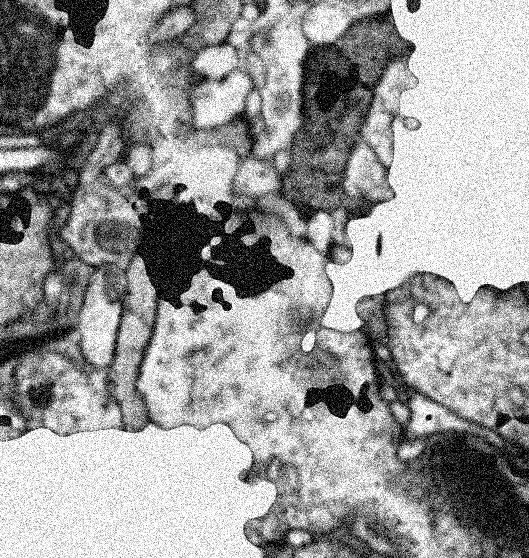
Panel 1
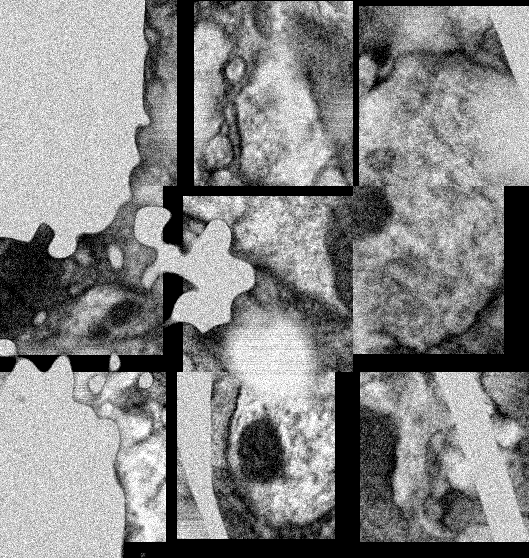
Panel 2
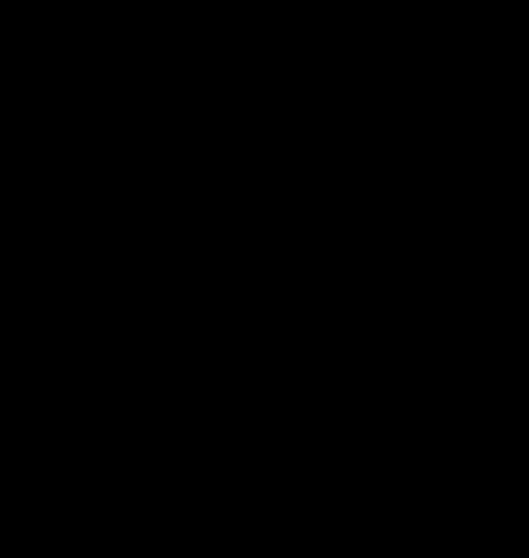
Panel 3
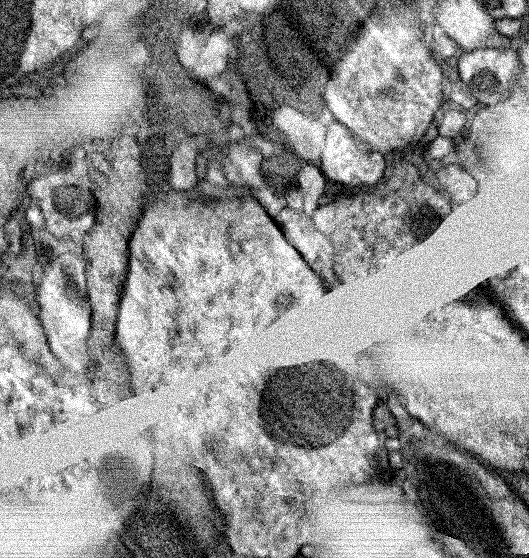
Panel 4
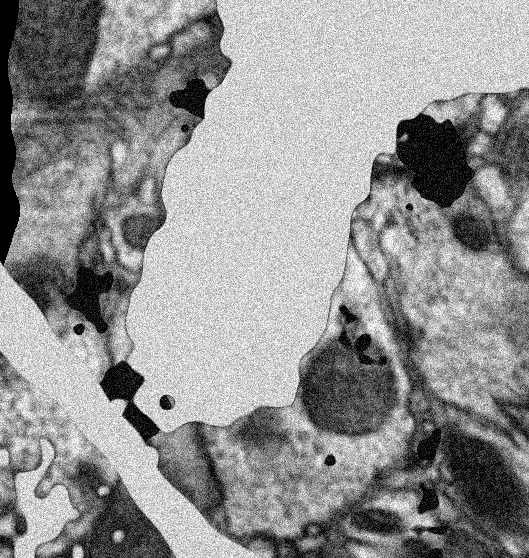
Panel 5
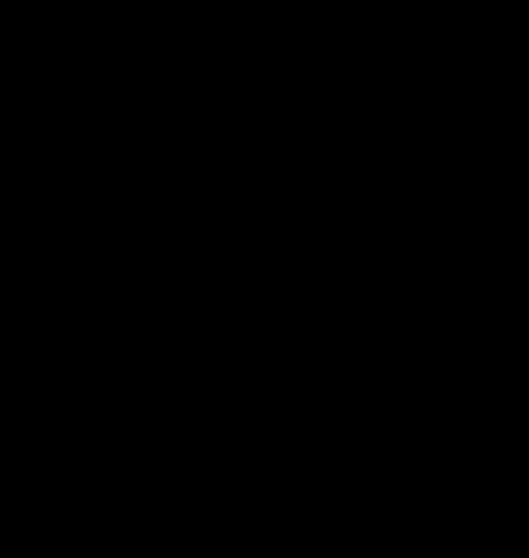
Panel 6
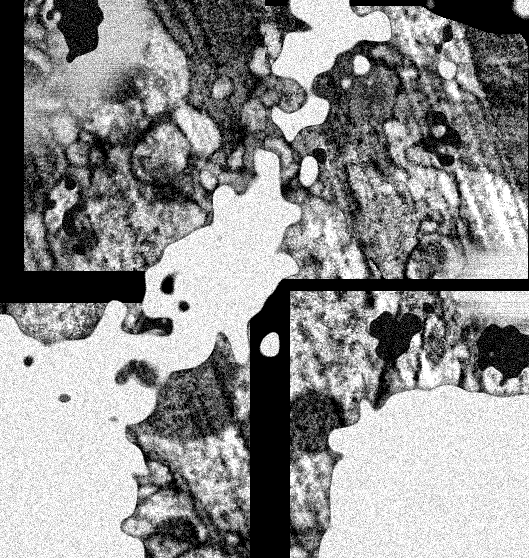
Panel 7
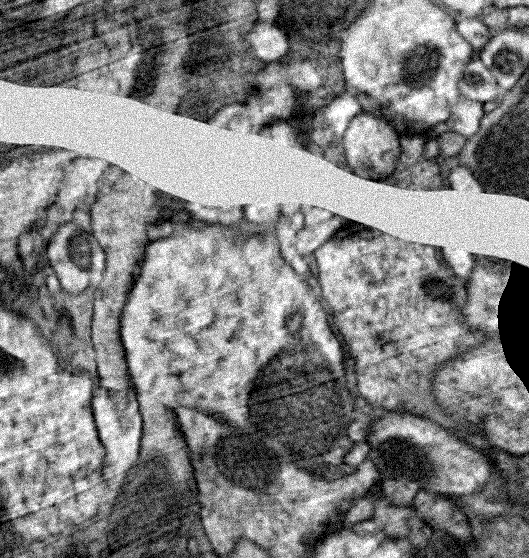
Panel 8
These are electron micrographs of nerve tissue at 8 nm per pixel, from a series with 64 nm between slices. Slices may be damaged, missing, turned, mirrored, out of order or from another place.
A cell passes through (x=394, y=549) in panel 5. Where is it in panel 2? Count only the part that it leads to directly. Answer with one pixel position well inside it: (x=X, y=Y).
(x=104, y=313)

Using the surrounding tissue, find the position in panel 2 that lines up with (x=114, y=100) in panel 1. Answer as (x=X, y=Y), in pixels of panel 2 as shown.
(x=275, y=292)

